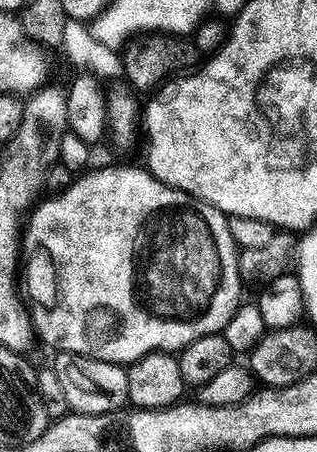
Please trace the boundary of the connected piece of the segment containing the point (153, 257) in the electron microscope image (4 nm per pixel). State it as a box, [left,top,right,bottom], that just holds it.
[21,167,245,365]

